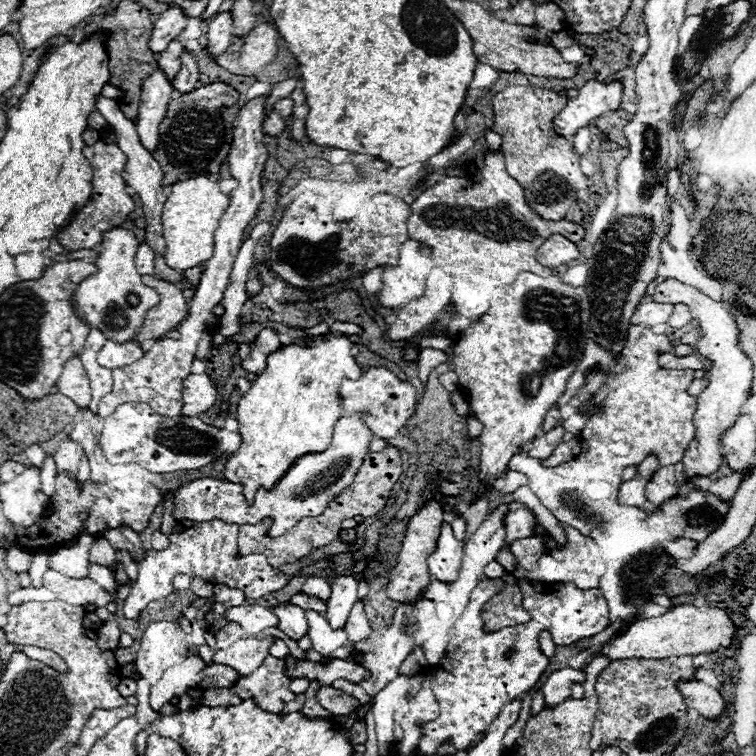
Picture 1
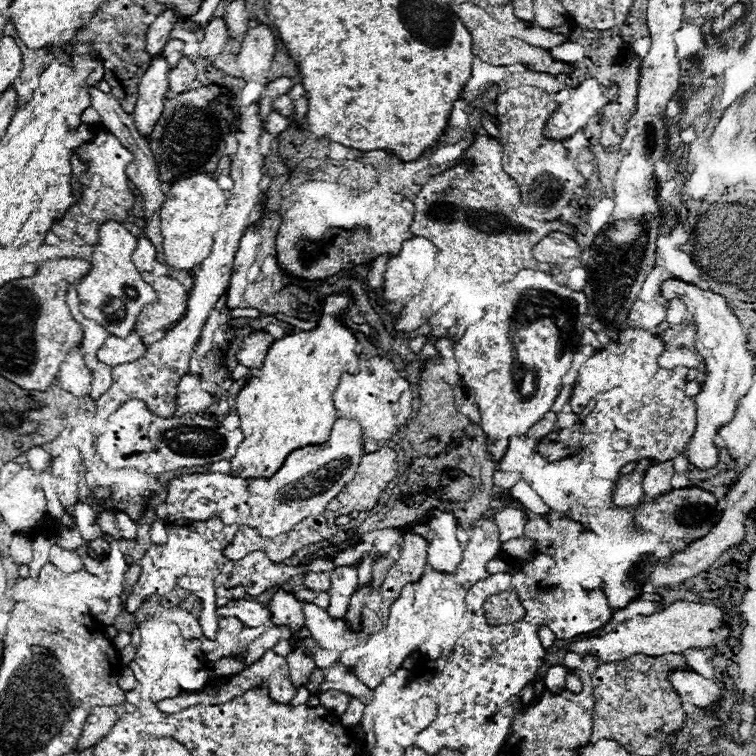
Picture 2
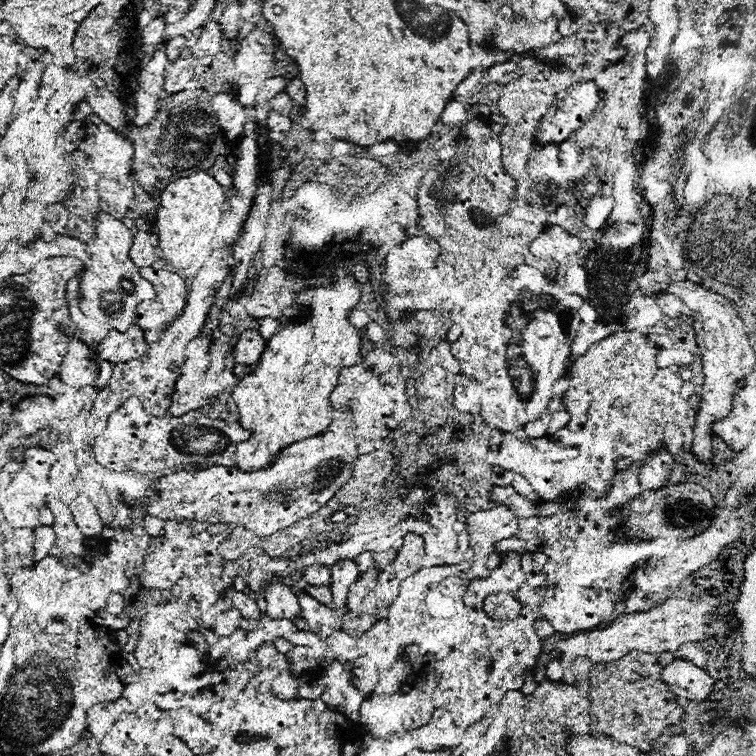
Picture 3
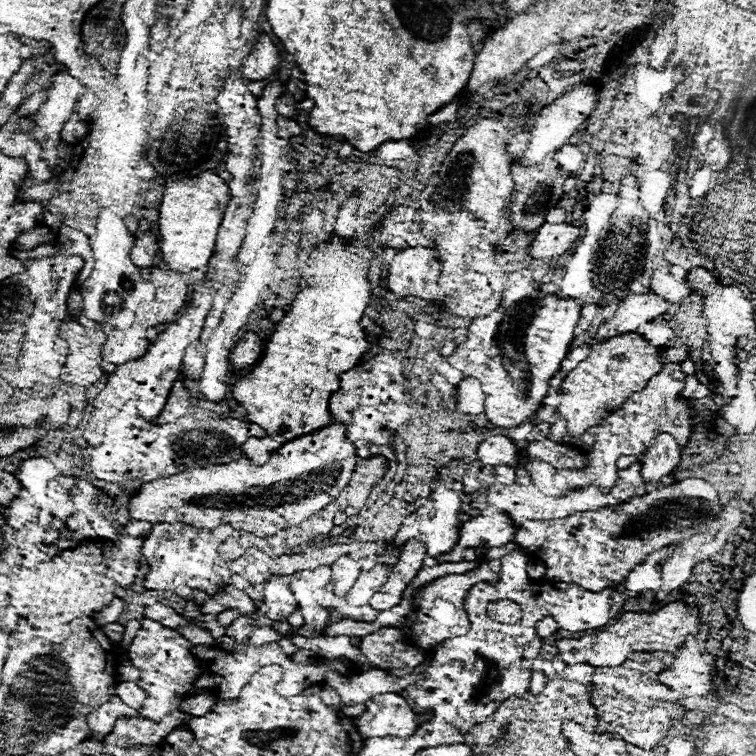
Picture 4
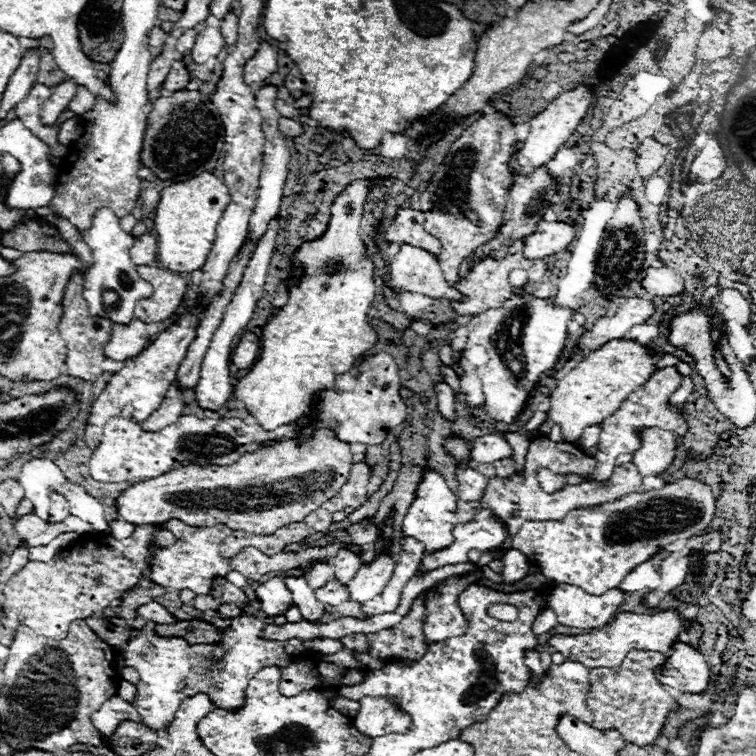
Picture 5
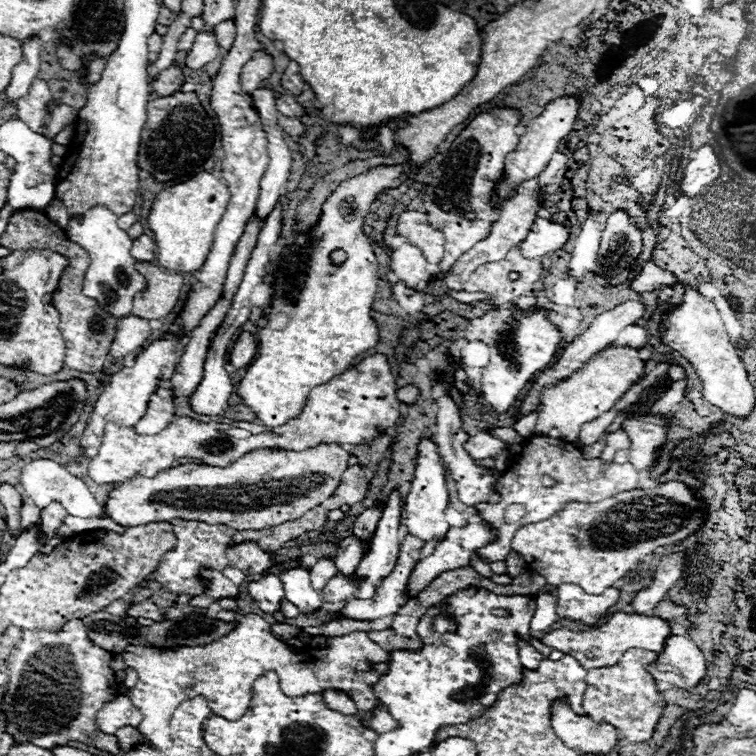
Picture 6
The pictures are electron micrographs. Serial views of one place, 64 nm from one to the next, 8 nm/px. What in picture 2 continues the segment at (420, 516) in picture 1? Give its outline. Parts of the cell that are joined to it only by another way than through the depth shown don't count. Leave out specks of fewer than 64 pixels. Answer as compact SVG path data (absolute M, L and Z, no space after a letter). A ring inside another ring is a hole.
M408 530L402 538L400 560L386 572L386 578L380 586L380 596L388 602L394 602L400 596L402 586L420 580L424 570L426 570L426 540Z

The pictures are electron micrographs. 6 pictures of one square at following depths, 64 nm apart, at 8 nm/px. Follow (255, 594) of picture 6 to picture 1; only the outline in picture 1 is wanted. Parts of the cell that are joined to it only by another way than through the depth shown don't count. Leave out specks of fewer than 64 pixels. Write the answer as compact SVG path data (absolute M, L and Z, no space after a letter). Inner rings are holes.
M284 602L274 606L272 610L278 616L278 628L292 640L300 640L308 632L308 622L300 606L294 606L292 602Z

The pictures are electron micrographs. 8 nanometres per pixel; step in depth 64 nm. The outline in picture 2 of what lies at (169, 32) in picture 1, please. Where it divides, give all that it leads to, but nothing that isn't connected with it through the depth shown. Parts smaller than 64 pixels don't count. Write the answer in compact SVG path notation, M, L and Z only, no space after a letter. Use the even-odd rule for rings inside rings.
M164 10L146 30L146 50L148 54L156 56L162 52L164 44L170 38L170 30L172 30L172 18L174 18L174 10Z

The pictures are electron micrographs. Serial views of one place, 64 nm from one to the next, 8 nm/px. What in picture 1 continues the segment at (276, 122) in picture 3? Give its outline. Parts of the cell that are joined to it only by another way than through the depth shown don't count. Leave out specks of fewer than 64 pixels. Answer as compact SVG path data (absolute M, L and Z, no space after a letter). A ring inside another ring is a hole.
M270 112L270 114L266 114L262 128L264 128L264 132L266 132L268 136L276 136L276 134L280 134L280 132L286 128L286 122L284 122L284 118L282 118L280 114Z

